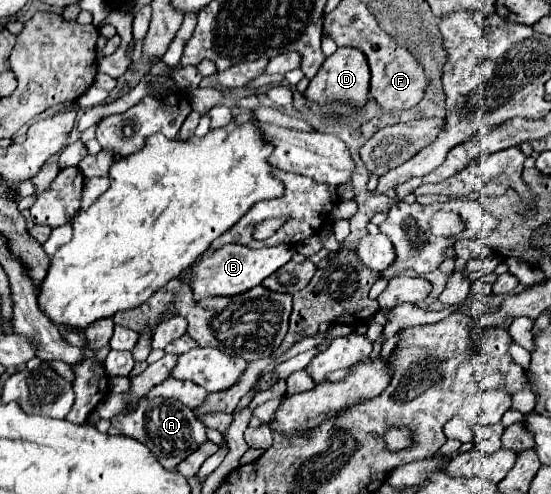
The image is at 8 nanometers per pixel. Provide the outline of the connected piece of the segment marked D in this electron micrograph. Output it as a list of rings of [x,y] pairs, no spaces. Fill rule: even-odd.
[[[337,48],[333,56],[325,60],[319,74],[309,82],[309,88],[305,90],[305,98],[309,98],[315,104],[327,104],[327,102],[343,102],[349,106],[363,108],[369,102],[369,66],[367,58],[353,48]]]

